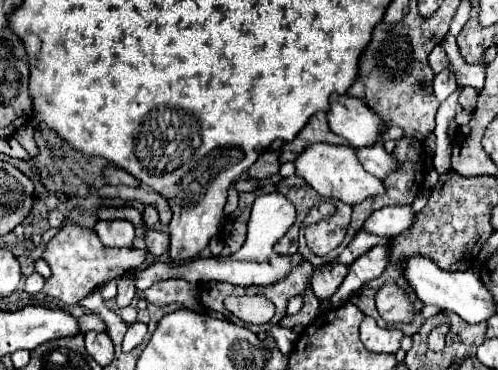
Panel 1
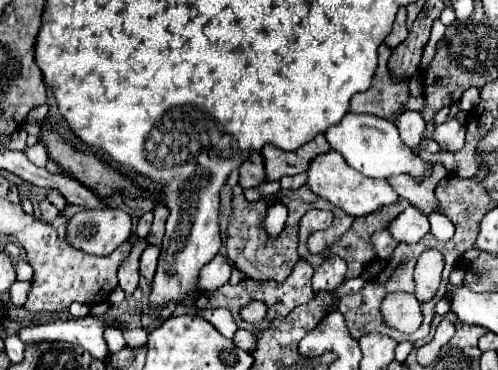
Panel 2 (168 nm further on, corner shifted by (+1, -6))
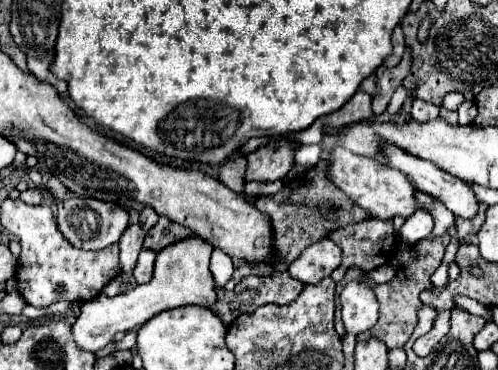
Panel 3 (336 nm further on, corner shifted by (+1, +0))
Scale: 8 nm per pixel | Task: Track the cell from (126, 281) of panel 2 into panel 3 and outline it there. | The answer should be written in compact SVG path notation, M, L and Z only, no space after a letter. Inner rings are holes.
M132 223L120 237L120 265L124 273L134 271L136 261L138 261L138 253L142 251L142 243L144 243L146 231L138 225Z

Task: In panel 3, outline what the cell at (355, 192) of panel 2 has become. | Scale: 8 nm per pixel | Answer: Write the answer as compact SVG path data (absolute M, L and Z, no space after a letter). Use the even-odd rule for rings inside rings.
M334 147L330 157L328 157L328 167L326 175L334 181L334 185L344 191L356 205L368 211L370 217L378 219L392 219L396 215L410 217L416 209L418 203L414 201L414 185L396 169L390 169L370 157L356 155L344 147Z

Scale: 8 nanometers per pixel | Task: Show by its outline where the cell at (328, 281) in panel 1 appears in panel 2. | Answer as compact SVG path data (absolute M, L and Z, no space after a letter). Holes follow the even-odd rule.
M338 255L326 257L326 261L314 267L312 275L312 289L314 291L334 291L340 287L346 275L346 261Z

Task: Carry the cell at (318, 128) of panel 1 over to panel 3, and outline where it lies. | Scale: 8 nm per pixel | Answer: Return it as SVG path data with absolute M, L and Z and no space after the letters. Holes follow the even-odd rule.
M278 139L248 155L246 181L278 181L294 167L294 141Z

